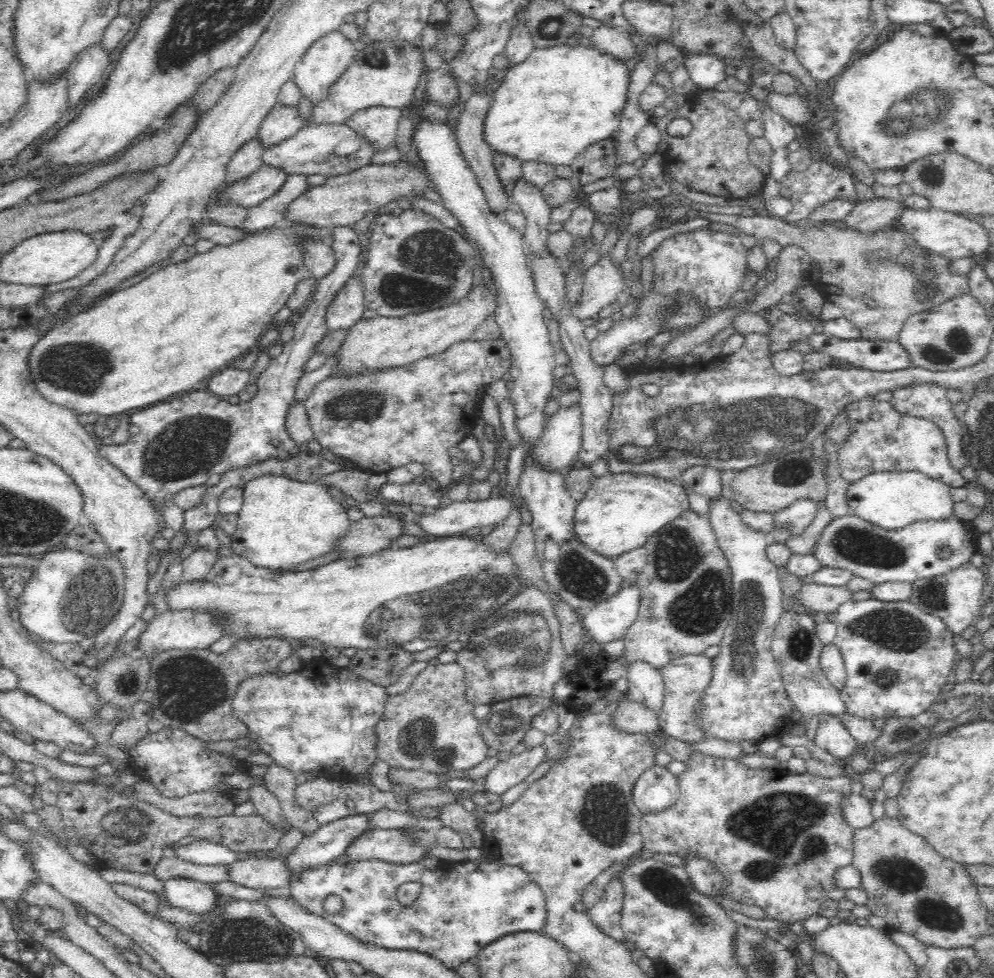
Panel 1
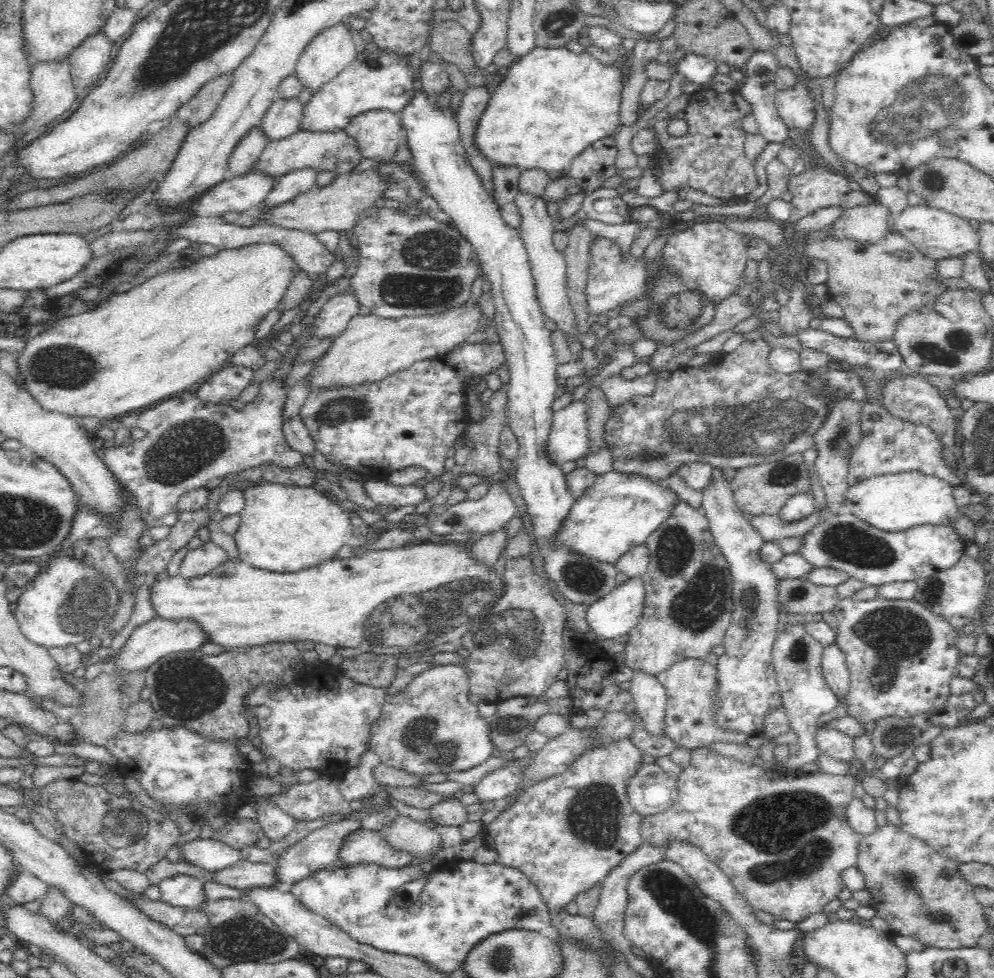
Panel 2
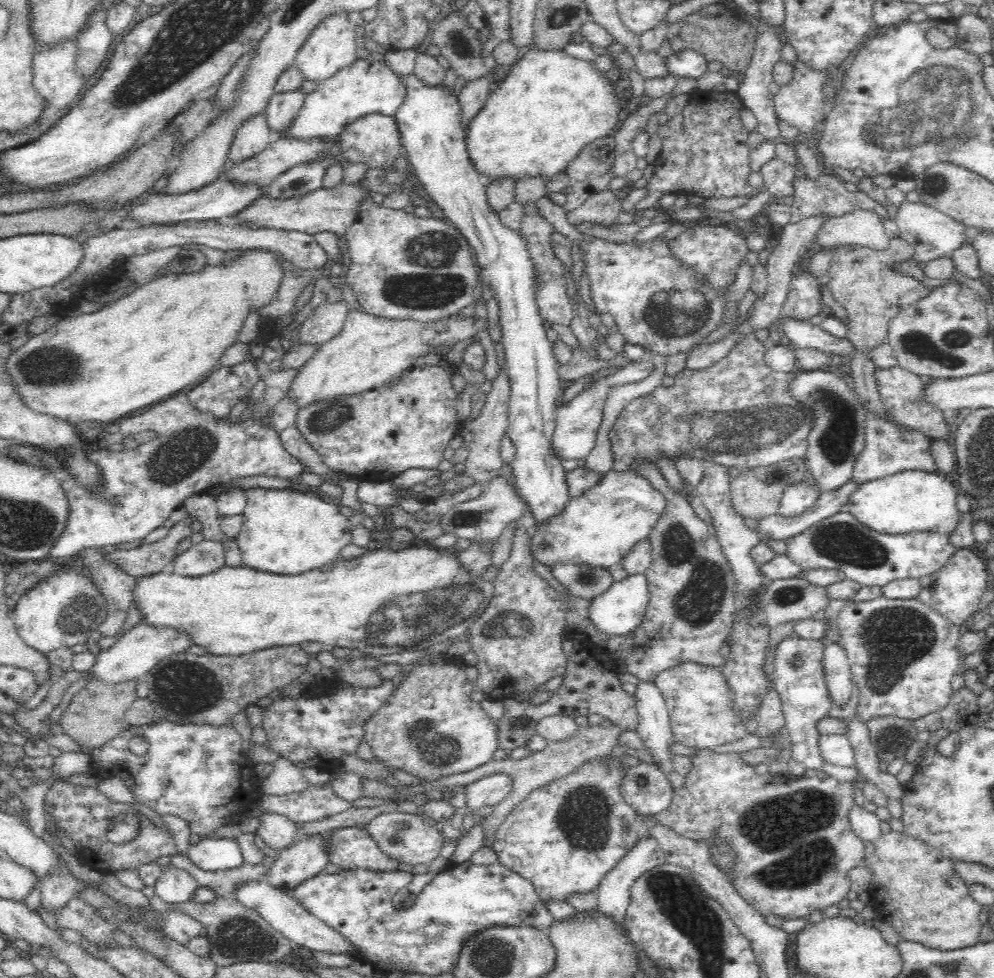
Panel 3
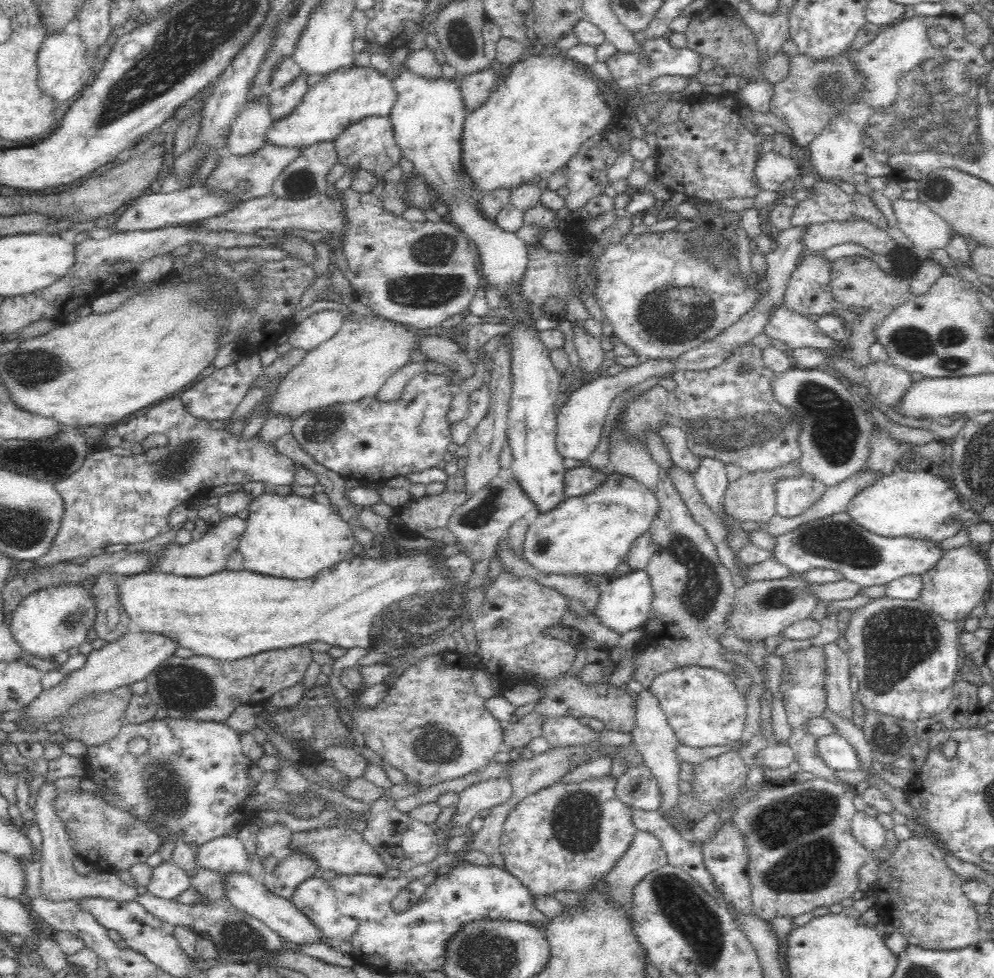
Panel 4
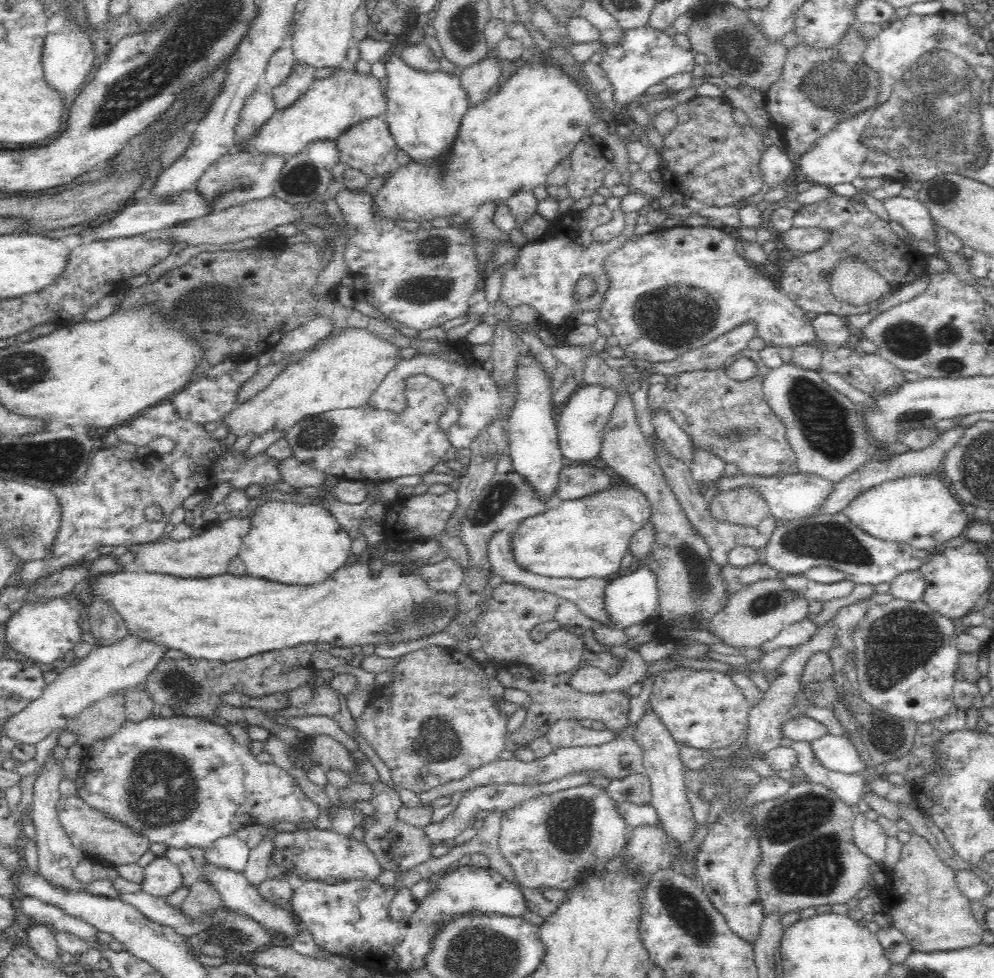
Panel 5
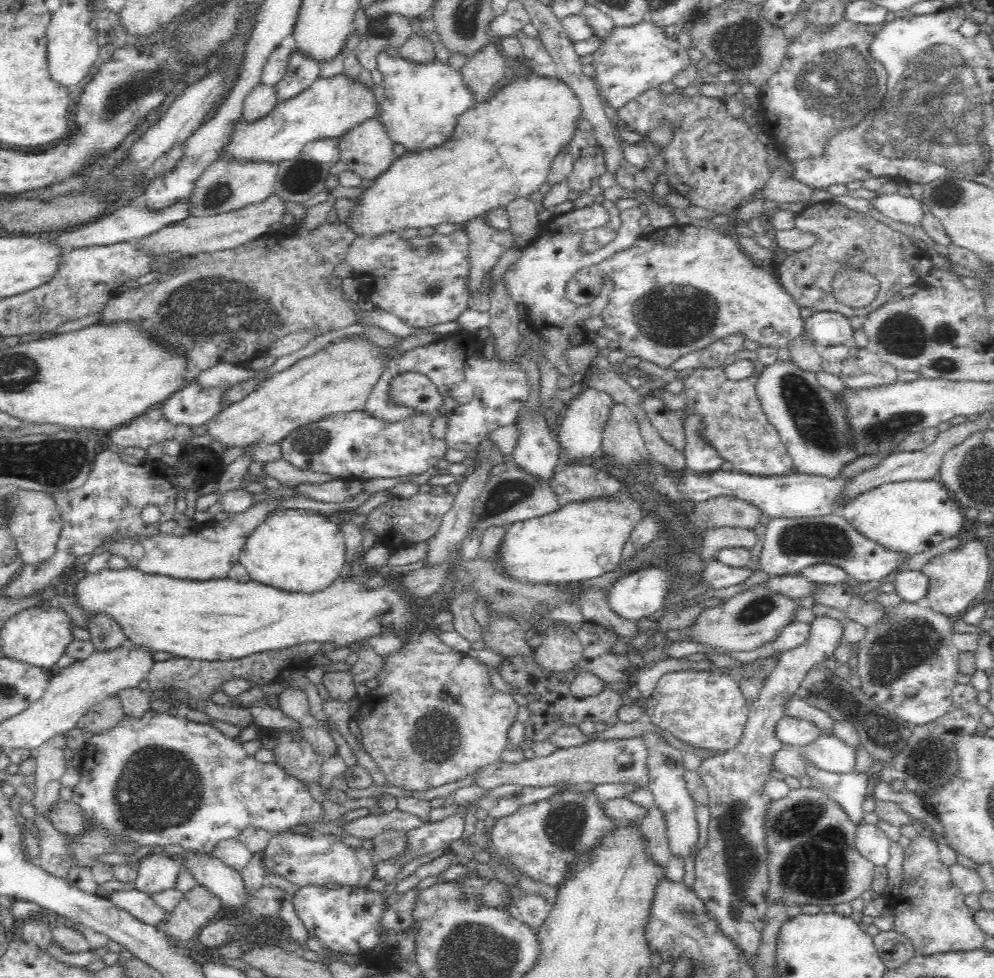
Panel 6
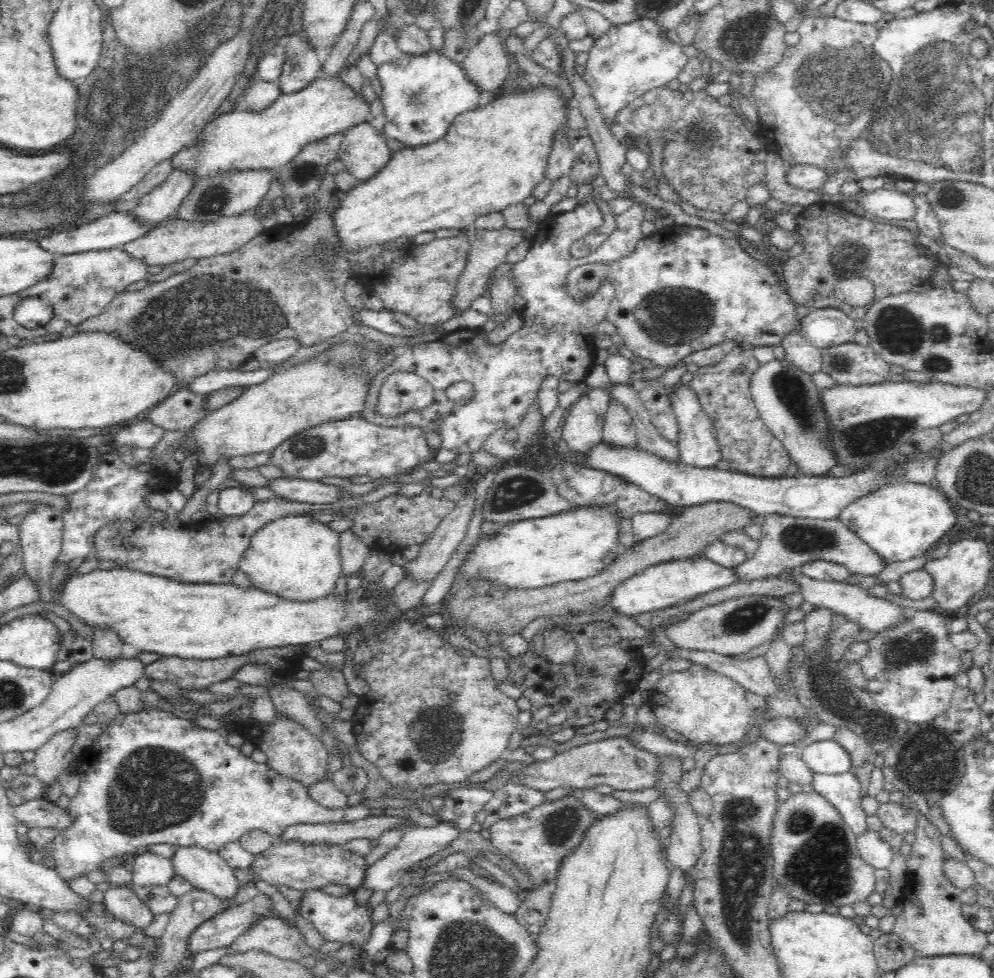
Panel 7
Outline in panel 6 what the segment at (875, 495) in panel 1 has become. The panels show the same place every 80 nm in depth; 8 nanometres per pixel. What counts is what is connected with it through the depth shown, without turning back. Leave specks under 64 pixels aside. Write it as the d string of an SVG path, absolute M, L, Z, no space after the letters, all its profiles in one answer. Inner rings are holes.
M938 477L878 485L845 504L839 509L839 513L842 513L859 533L880 545L909 555L918 554L953 536L961 536L964 526L963 508L951 497Z

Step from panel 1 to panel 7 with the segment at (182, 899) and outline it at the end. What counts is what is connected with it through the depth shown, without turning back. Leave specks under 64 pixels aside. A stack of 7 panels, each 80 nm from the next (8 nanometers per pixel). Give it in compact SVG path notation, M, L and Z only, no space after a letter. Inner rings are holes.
M148 850L140 851L131 860L134 868L129 886L167 886L176 875L171 859L162 858Z

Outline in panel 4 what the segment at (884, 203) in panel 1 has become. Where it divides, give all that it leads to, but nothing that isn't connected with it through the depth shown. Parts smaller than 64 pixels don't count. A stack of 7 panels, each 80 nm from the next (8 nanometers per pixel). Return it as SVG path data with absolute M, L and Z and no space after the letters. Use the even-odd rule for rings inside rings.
M865 218L812 225L805 235L805 246L811 254L820 254L846 243L854 243L874 254L887 256L896 246L885 230Z

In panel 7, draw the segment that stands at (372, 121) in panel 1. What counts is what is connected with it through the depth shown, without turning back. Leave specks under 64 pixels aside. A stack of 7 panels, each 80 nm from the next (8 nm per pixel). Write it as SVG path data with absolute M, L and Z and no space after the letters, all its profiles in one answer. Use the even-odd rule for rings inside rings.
M364 121L344 132L338 159L354 177L364 181L376 176L392 158L386 136Z

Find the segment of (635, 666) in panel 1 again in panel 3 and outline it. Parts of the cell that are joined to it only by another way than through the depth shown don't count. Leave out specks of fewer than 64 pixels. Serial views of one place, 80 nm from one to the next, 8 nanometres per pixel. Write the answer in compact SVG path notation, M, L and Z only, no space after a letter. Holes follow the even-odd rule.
M638 679L633 698L638 720L636 730L651 749L650 754L658 763L656 766L669 775L674 768L668 748L674 743L665 696L652 679Z

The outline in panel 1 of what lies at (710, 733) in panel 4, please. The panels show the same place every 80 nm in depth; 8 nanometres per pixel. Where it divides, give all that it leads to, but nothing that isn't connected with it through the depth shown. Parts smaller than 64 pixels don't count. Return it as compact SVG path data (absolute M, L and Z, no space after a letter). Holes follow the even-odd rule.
M703 653L680 655L671 658L664 666L661 666L660 672L663 676L664 686L664 702L658 713L660 732L688 744L705 737L706 733L702 732L702 729L698 729L698 725L694 723L692 712L694 712L702 692L710 684L711 658L706 657Z

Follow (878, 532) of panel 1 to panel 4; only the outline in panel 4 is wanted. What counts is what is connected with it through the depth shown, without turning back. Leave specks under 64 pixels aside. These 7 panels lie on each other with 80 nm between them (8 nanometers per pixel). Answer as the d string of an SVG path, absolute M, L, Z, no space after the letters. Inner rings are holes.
M846 511L831 514L822 520L808 522L794 532L786 532L776 538L776 550L772 555L780 563L788 565L790 572L801 575L813 568L830 568L843 574L843 578L868 586L887 585L904 576L921 576L936 568L946 554L940 541L928 537L882 536L860 526Z

